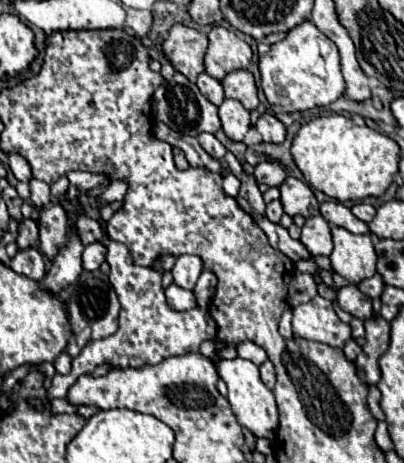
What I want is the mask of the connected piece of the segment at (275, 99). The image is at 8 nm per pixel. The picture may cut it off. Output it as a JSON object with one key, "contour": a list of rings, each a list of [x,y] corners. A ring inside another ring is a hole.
{"contour":[[[303,20],[291,28],[287,36],[271,44],[269,52],[259,58],[261,88],[275,112],[303,112],[313,106],[327,106],[343,96],[345,82],[339,64],[339,50],[329,38],[319,34],[319,28],[311,20]]]}

